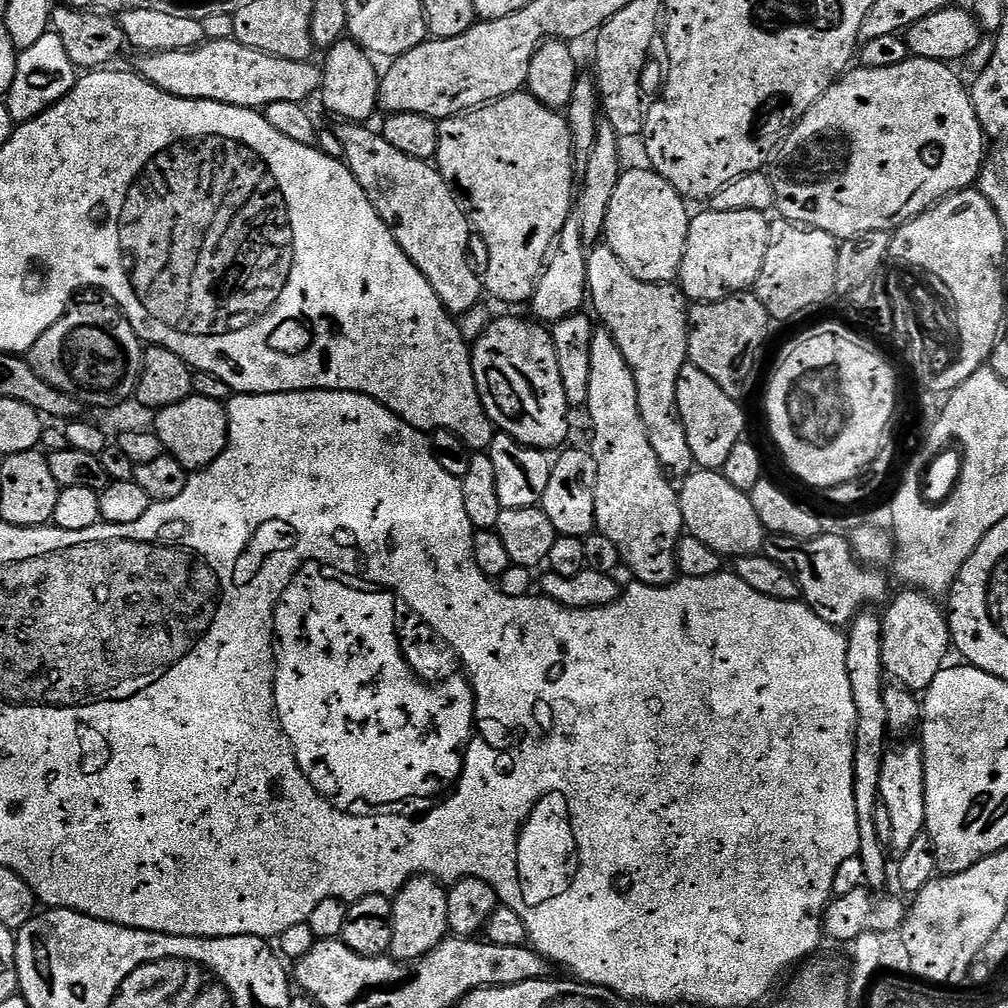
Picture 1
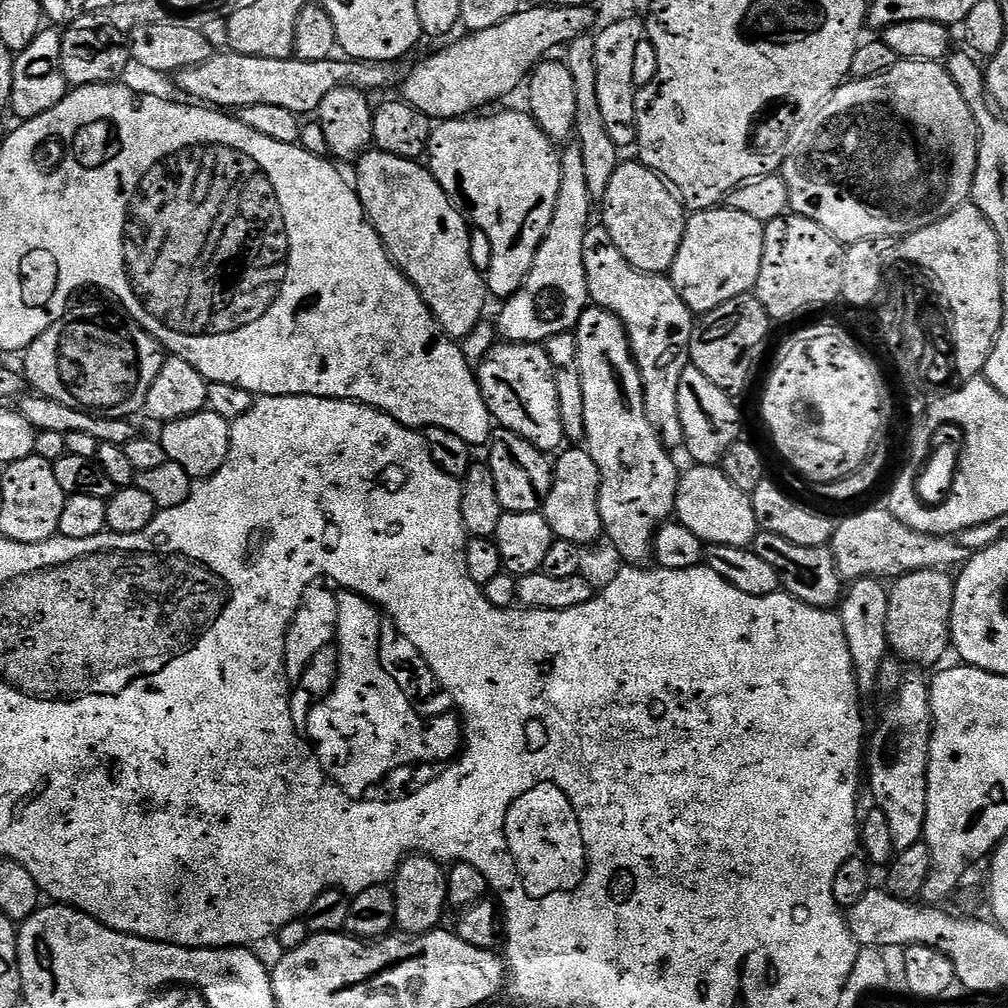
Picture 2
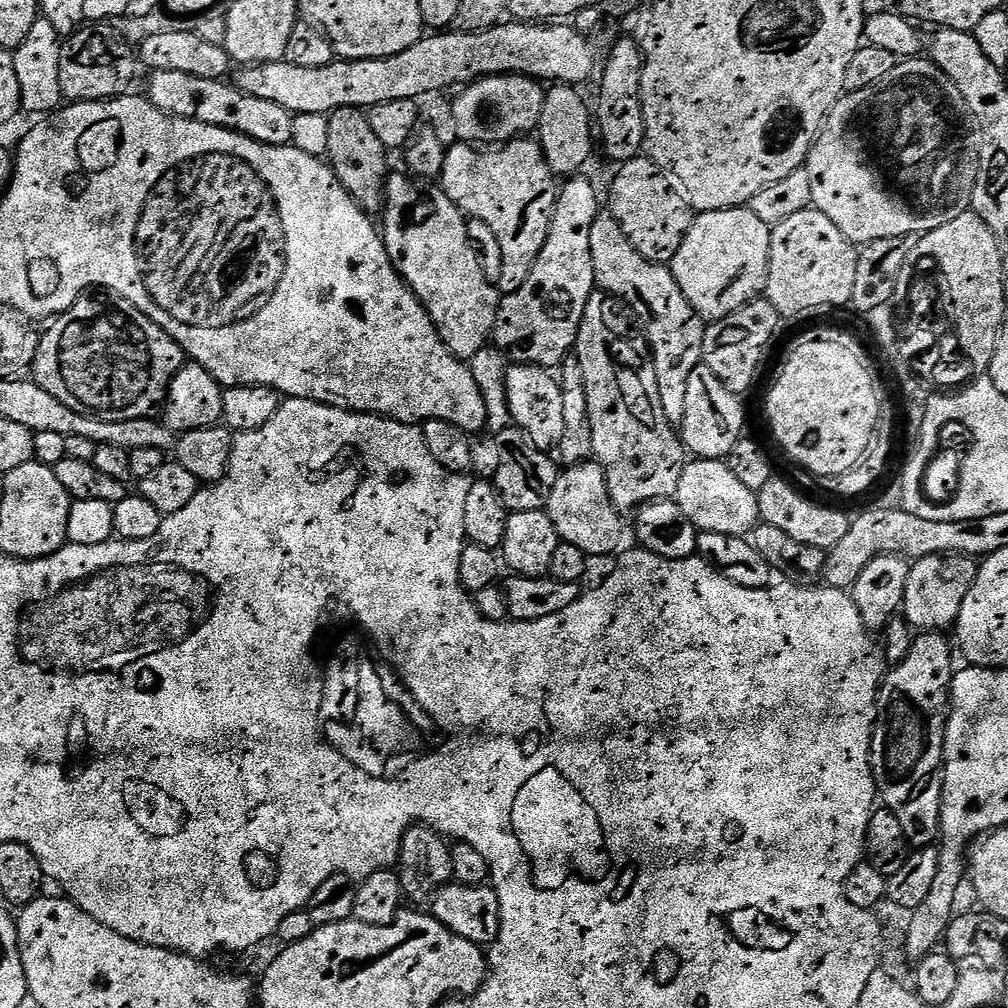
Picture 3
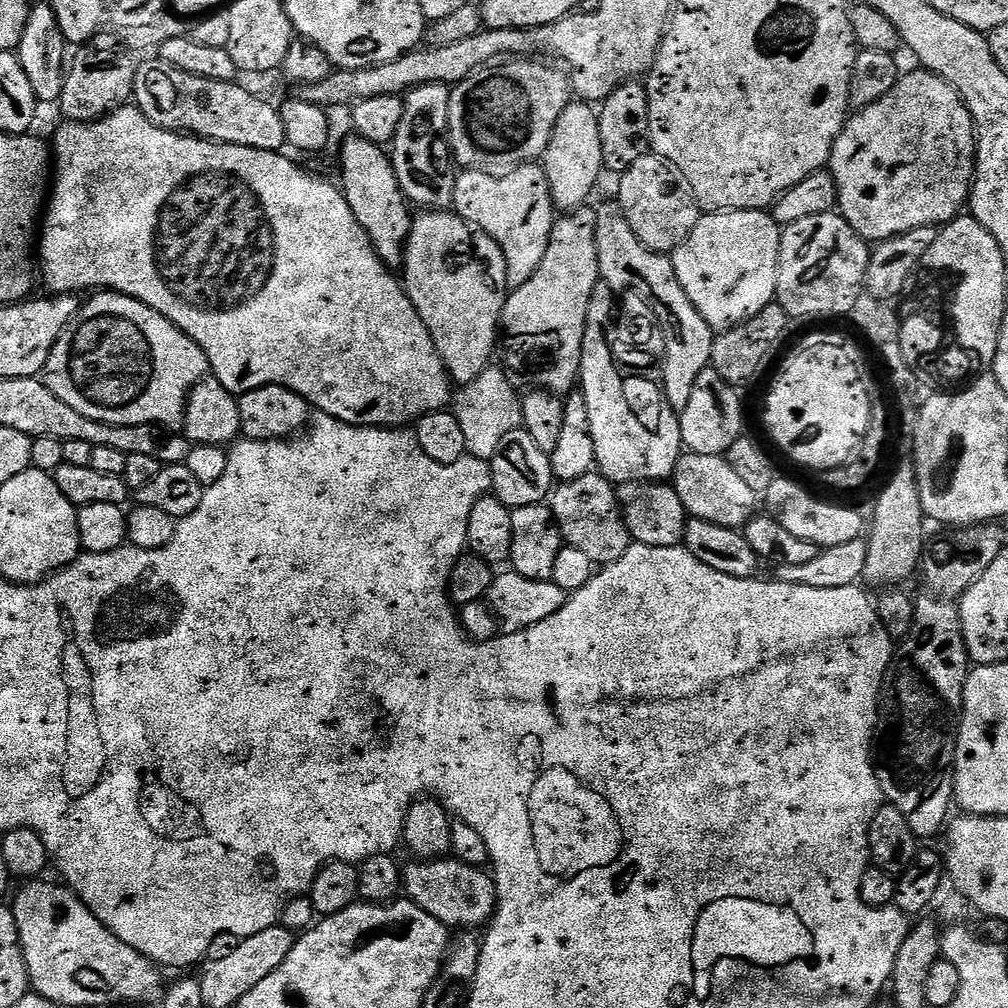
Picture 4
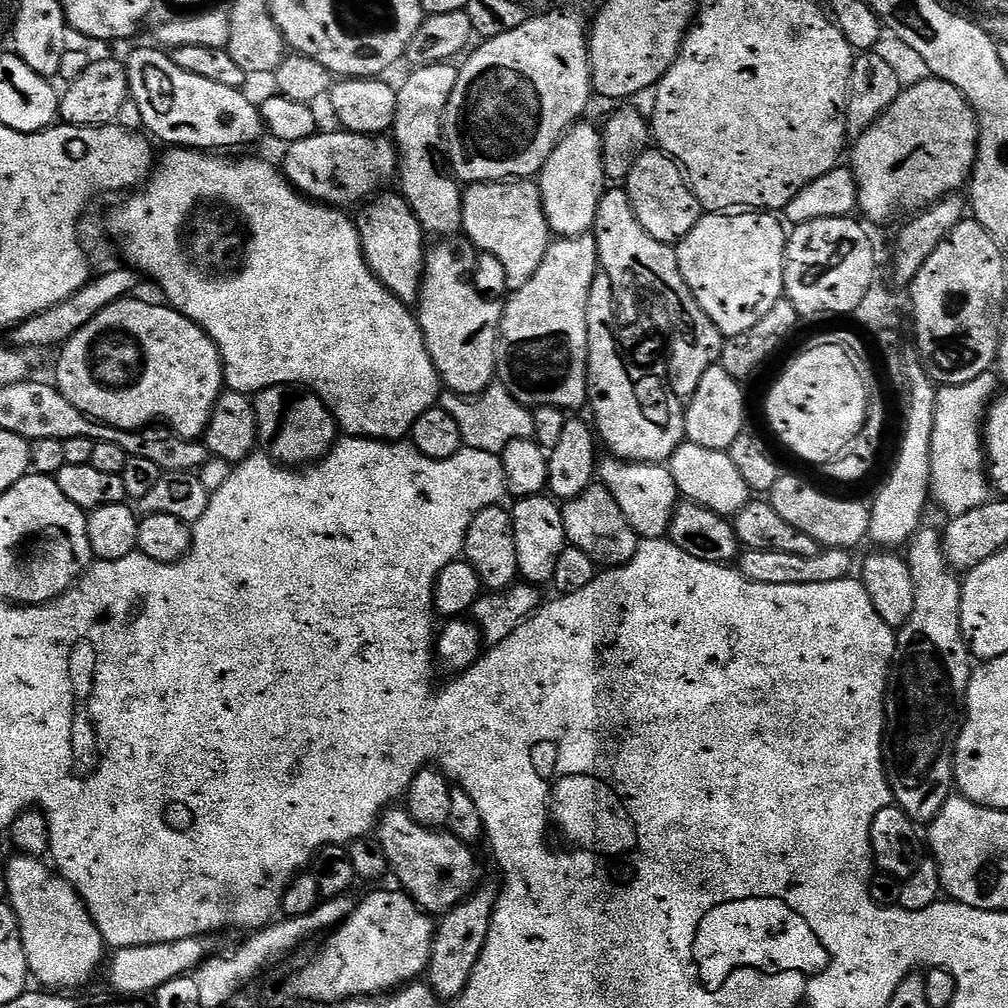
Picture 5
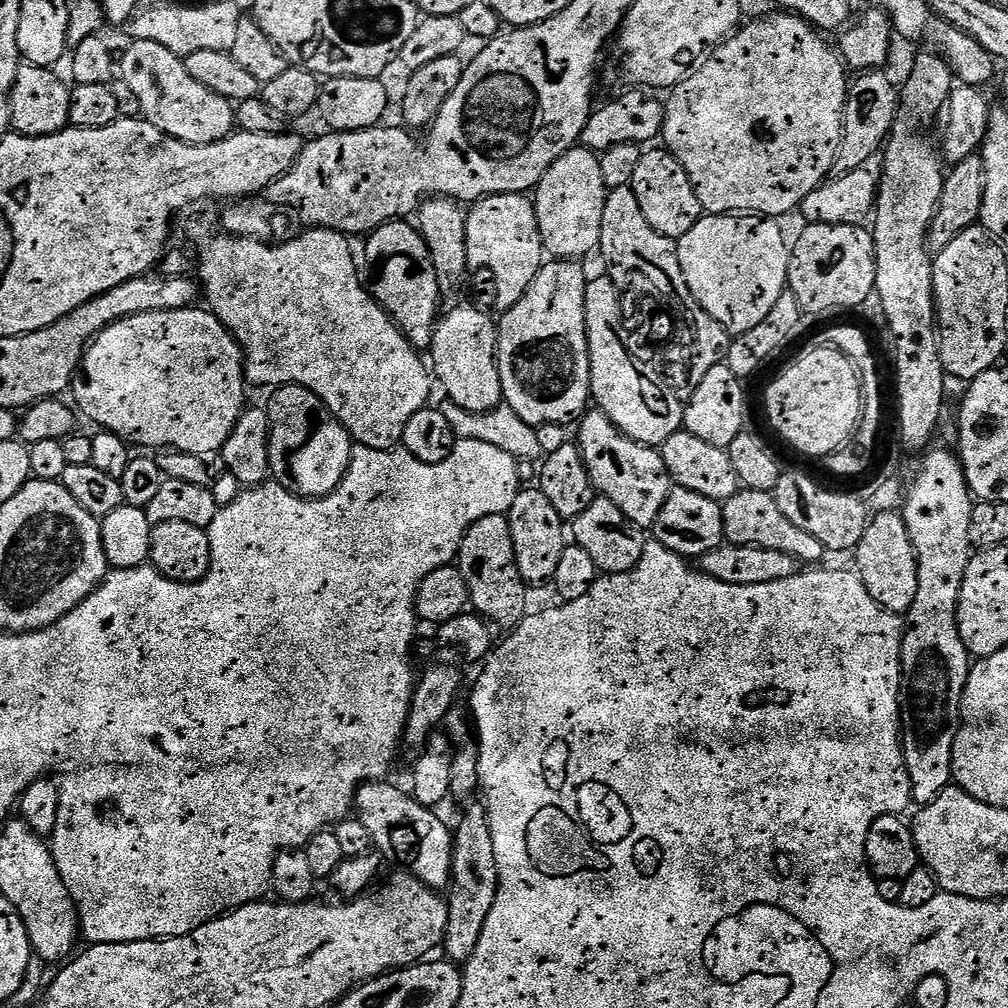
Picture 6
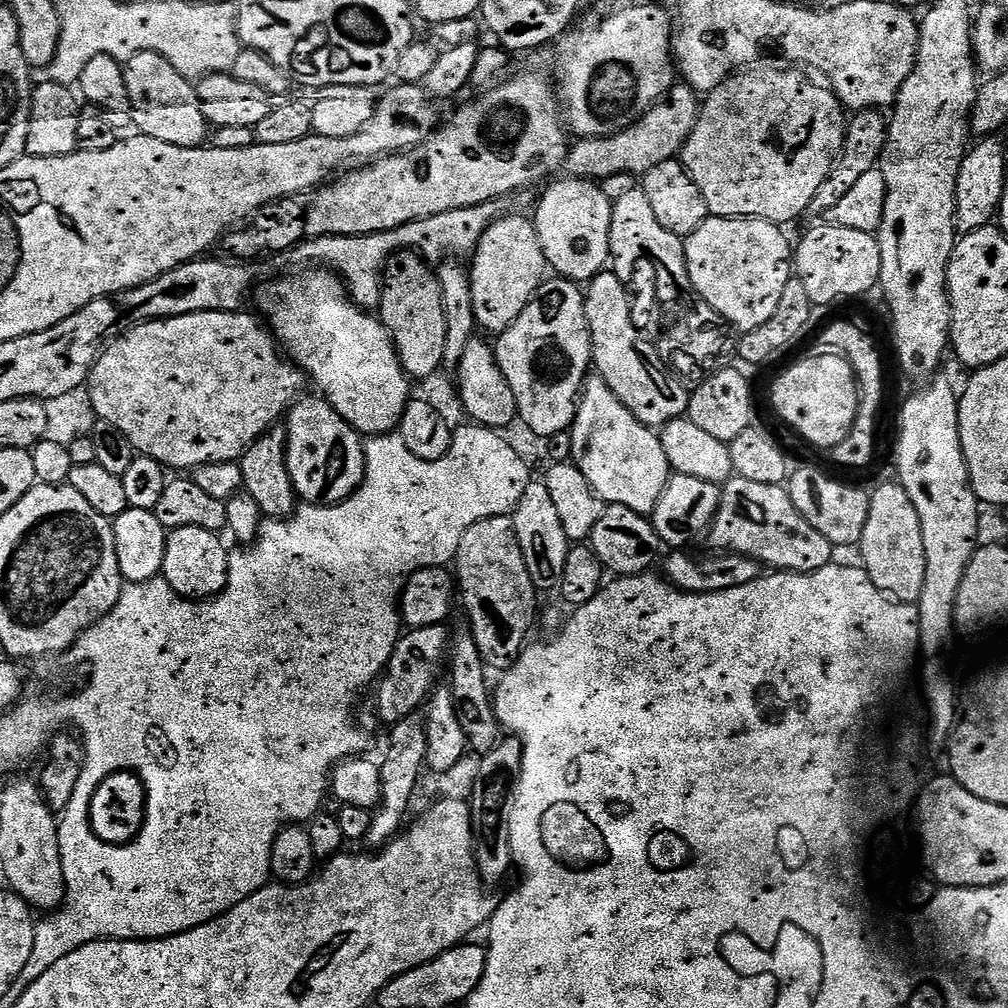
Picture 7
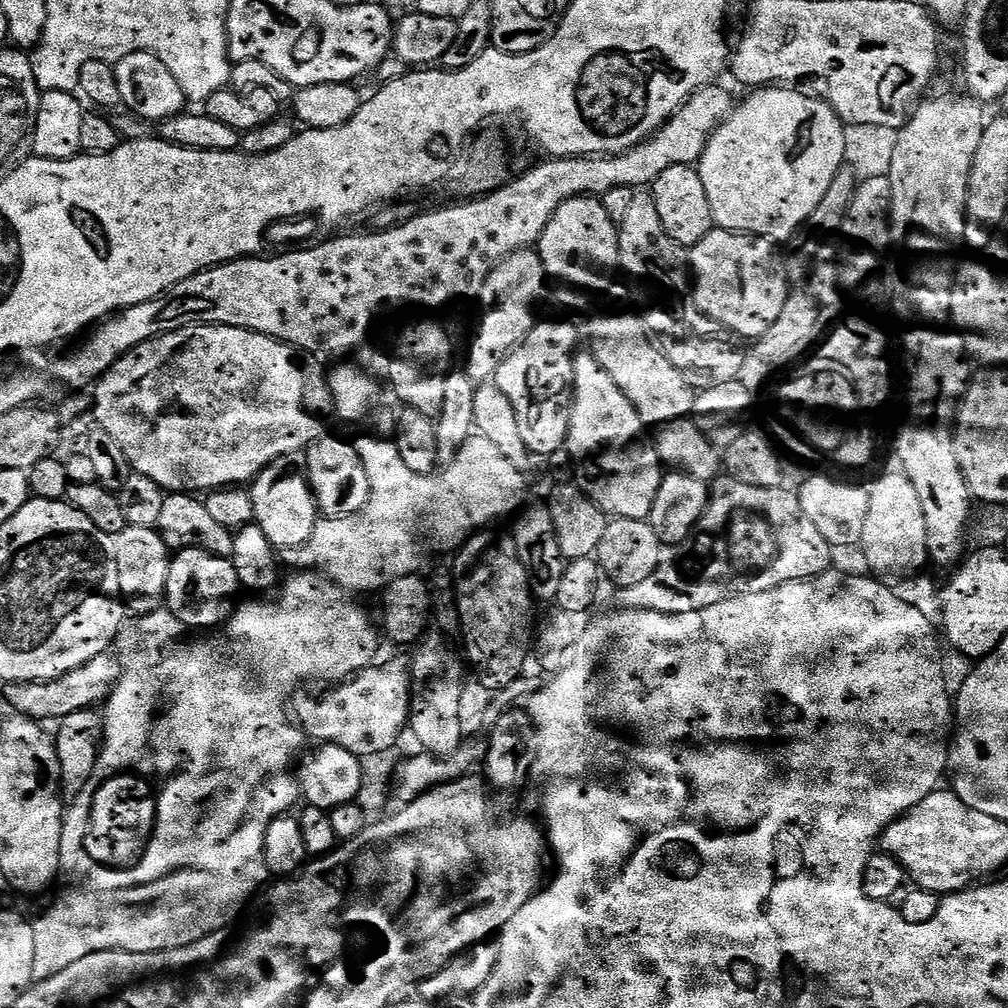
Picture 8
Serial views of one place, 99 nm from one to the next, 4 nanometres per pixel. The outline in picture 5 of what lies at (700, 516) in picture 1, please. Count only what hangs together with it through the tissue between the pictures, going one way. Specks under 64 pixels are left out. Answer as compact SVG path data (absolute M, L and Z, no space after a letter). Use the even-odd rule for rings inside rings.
M685 442L672 455L670 471L676 483L676 491L685 501L700 504L722 517L735 517L750 502L750 489L742 479L742 474L738 474L727 451L706 450L697 444Z

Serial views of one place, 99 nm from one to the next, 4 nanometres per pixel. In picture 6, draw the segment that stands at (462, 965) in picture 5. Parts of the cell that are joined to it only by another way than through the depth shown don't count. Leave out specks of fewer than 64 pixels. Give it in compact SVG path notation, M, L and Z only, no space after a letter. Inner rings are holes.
M469 811L469 816L460 825L455 825L454 828L452 883L446 896L448 901L448 925L446 926L446 934L442 945L442 952L445 952L443 955L452 962L467 962L474 954L474 950L478 946L478 938L482 938L486 918L490 918L490 910L494 910L494 902L500 889L502 873L498 870L498 858L494 854L494 838L488 825L488 817L483 811L474 811Z

